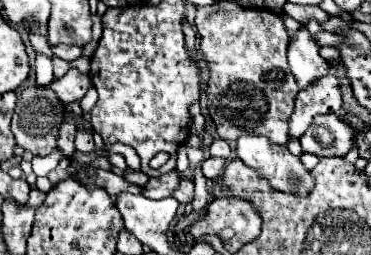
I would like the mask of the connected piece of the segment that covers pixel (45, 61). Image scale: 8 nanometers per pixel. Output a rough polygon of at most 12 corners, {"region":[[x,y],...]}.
{"region":[[37,54],[37,86],[53,82],[51,58]]}

